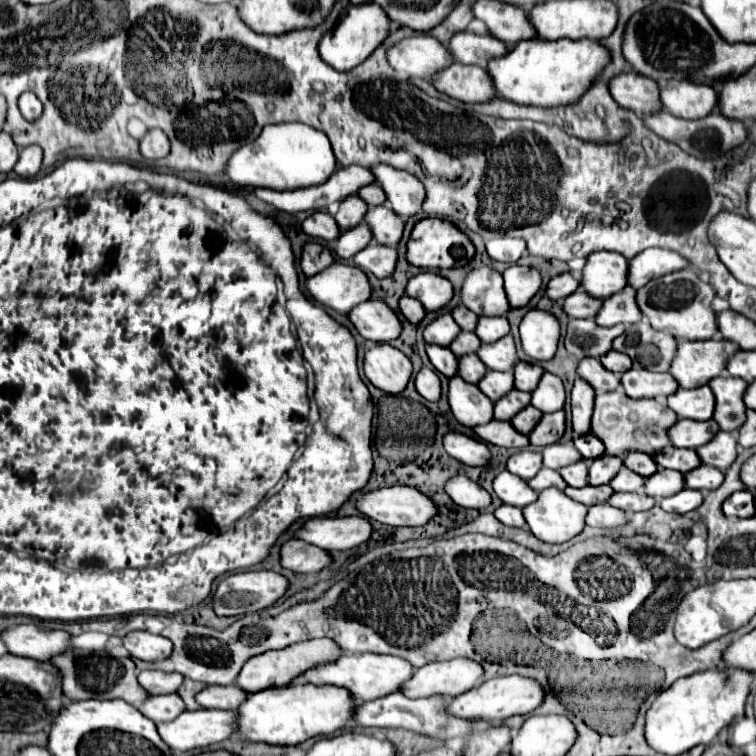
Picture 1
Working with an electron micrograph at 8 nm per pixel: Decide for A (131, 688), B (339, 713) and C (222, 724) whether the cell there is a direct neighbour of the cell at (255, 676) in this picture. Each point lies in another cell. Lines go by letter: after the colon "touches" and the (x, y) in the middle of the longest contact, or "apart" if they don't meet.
A: apart
B: touches (269, 687)
C: apart

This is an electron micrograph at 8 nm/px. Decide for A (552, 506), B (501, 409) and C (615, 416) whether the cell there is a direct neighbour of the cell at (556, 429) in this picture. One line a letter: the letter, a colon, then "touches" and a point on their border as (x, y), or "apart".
A: apart
B: apart
C: apart

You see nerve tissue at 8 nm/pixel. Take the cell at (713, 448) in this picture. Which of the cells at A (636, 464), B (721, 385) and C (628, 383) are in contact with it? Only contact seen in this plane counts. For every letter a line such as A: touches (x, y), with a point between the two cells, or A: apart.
A: apart
B: touches (728, 431)
C: apart

